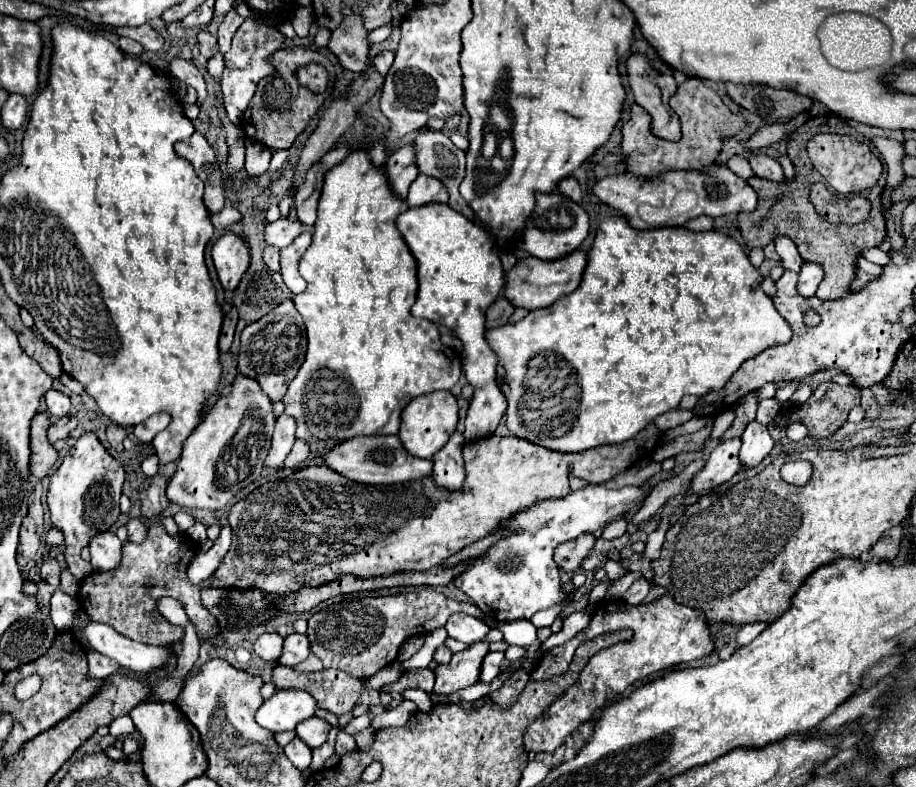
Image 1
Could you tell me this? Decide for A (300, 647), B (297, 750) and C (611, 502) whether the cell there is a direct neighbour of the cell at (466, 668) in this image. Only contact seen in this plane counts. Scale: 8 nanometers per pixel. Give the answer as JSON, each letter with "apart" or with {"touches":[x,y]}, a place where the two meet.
{"A":"apart","B":"apart","C":"apart"}

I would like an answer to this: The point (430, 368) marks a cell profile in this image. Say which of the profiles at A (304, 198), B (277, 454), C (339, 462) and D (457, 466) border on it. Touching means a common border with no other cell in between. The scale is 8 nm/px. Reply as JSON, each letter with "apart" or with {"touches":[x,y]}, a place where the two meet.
{"A":{"touches":[323,184]},"B":{"touches":[295,423]},"C":{"touches":[356,437]},"D":"apart"}

